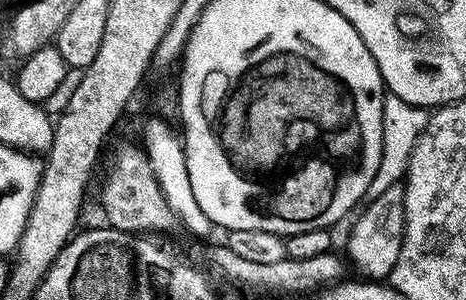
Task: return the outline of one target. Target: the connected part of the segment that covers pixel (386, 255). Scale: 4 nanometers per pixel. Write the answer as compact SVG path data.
M402 183L391 186L385 193L375 200L366 203L365 210L352 223L351 232L345 245L346 259L353 262L358 274L365 280L382 281L390 274L397 264L403 243L404 224L407 213L404 208L404 185Z

